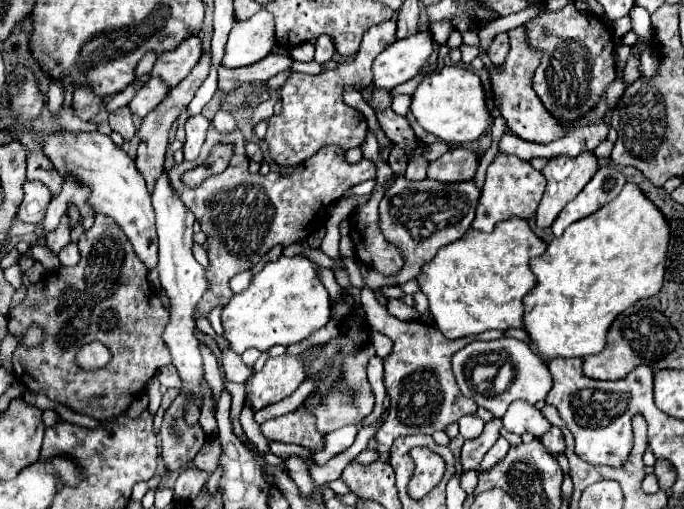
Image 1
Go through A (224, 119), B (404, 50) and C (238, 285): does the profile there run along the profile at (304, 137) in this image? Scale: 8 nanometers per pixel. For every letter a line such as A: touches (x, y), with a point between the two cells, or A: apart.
A: apart
B: touches (375, 58)
C: apart

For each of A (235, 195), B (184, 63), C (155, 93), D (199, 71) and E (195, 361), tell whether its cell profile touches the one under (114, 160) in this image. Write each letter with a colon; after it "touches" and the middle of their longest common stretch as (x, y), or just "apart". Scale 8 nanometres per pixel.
A: apart
B: apart
C: apart
D: touches (143, 177)
E: touches (156, 229)

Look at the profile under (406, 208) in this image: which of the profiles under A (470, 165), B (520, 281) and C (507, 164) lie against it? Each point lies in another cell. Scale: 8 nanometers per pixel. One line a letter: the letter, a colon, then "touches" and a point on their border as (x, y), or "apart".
A: touches (448, 182)
B: touches (440, 249)
C: touches (475, 209)

